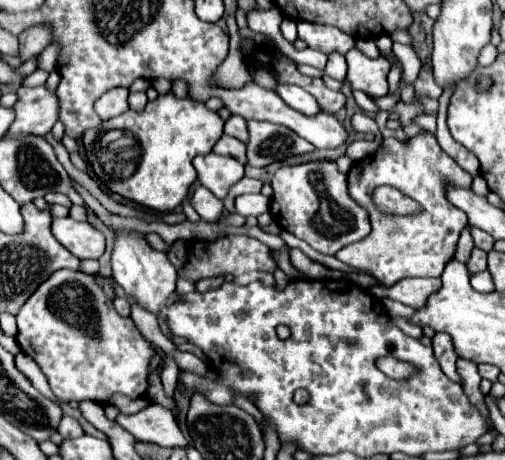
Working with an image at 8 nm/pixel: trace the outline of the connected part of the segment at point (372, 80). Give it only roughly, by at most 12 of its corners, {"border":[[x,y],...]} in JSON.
{"border":[[358,48],[346,54],[352,90],[388,92],[390,64],[370,60]]}

